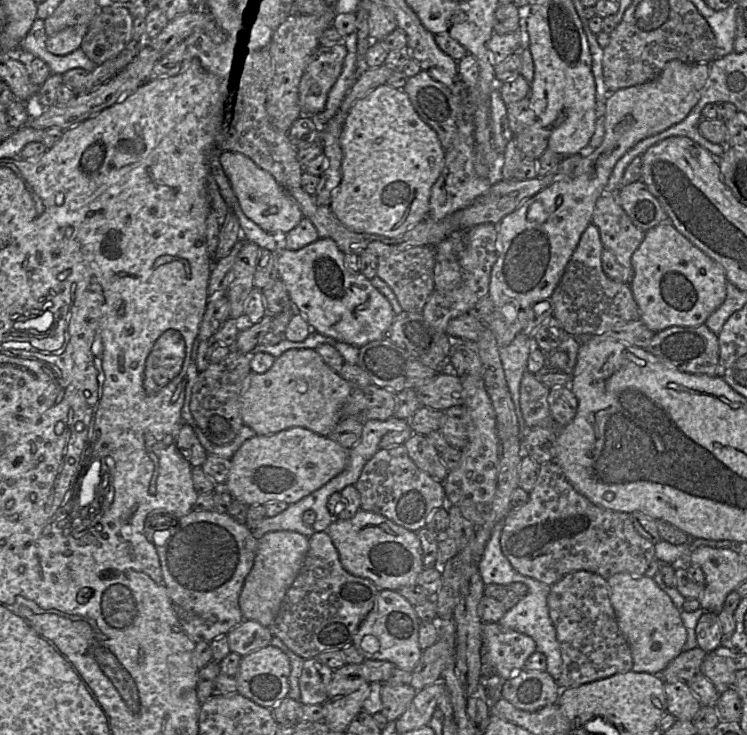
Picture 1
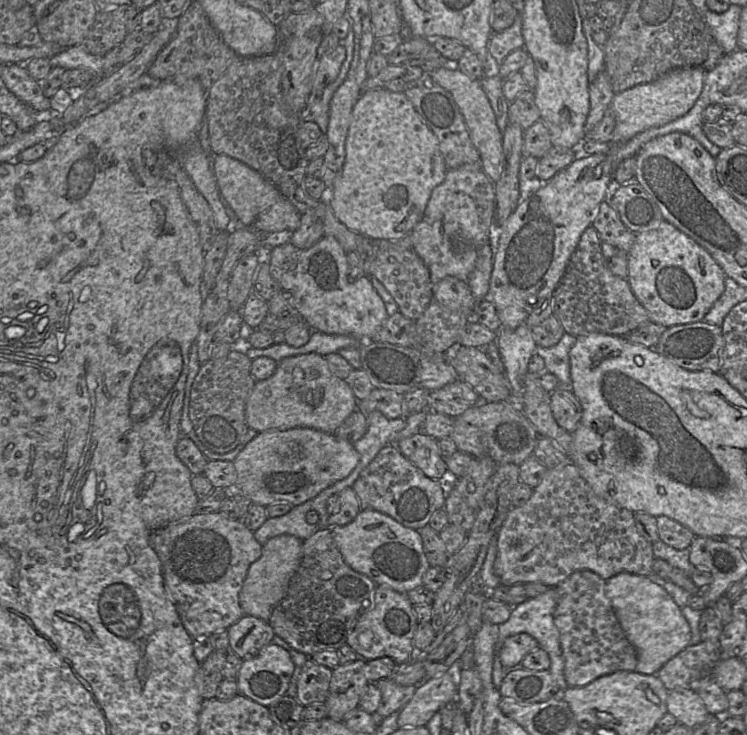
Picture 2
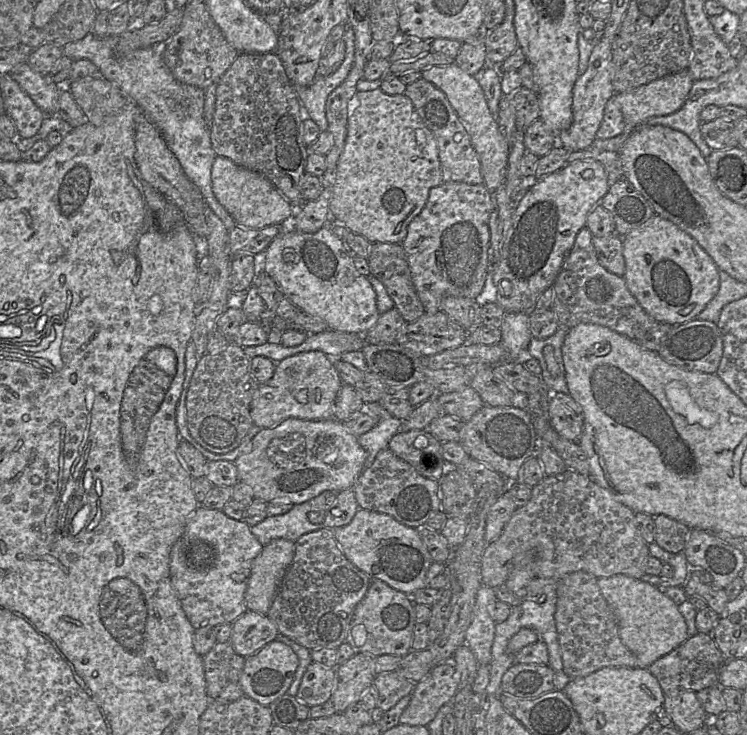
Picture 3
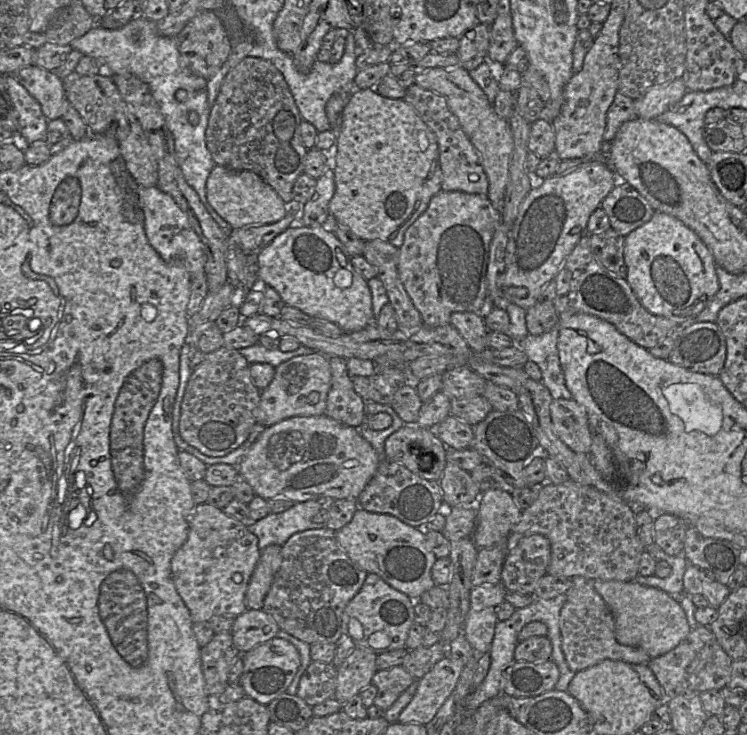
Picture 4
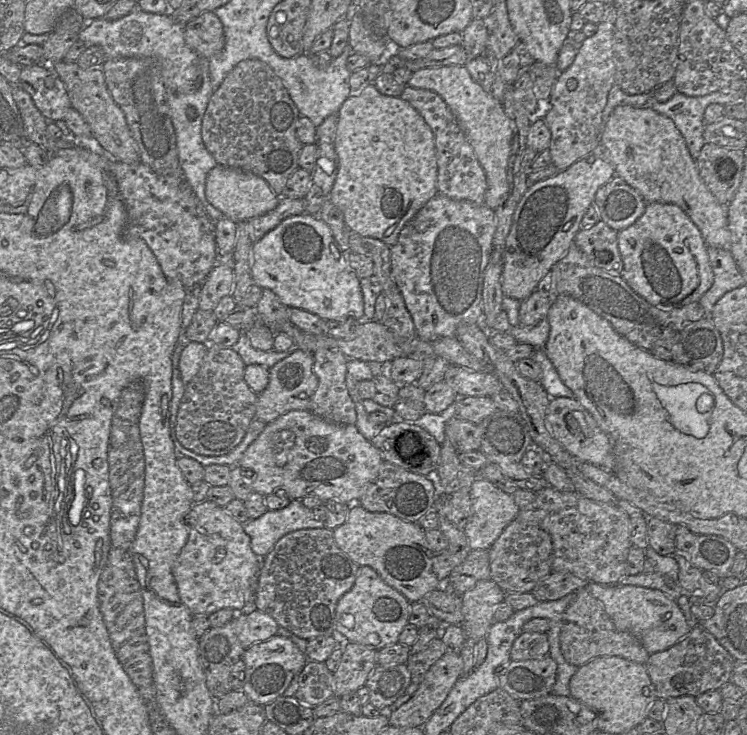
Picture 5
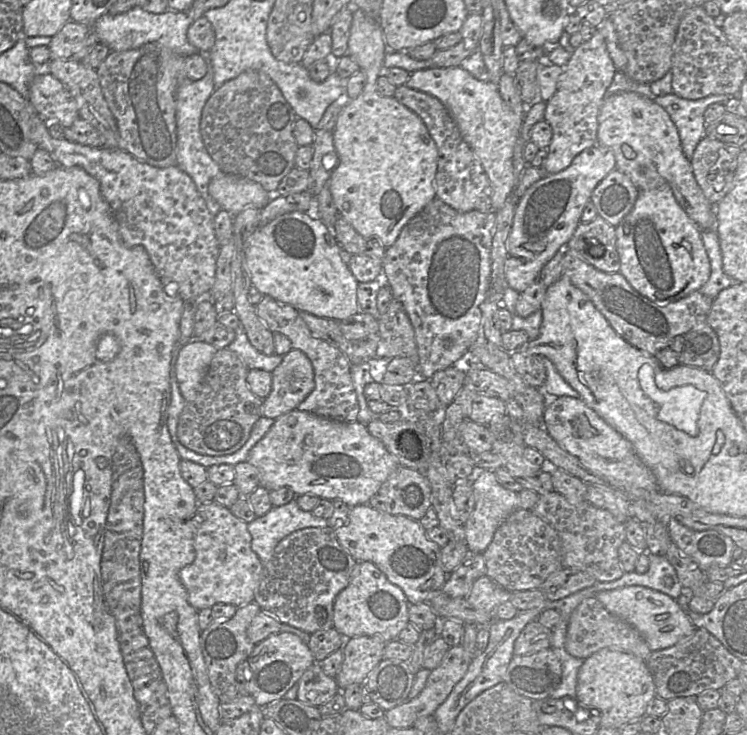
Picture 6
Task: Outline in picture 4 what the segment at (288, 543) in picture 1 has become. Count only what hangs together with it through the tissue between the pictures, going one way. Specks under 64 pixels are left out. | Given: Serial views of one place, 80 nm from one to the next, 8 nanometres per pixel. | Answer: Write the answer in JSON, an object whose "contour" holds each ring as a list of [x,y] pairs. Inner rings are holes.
{"contour":[[[269,545],[261,550],[245,594],[247,609],[261,610],[274,575],[281,565],[281,546]]]}

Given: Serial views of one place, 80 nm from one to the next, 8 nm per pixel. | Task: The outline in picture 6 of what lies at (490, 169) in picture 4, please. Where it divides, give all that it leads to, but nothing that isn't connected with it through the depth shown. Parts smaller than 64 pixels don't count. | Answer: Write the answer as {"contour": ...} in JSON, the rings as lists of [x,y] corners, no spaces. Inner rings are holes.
{"contour":[[[460,66],[431,67],[410,73],[405,84],[438,98],[455,121],[463,140],[473,150],[492,188],[493,211],[500,210],[513,195],[515,177],[513,154],[524,115],[514,113],[502,99],[498,84],[476,79]]]}

